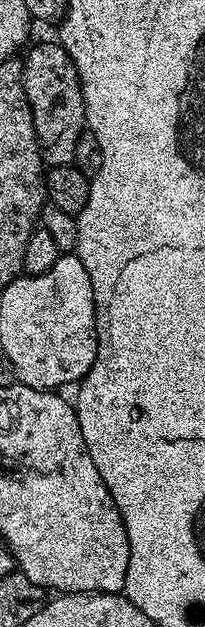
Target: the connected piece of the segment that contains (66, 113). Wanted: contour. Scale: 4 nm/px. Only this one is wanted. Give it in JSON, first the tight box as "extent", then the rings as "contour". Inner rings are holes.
{"extent":[24,41,86,167],"contour":[[[57,41],[42,42],[24,54],[24,92],[32,108],[36,140],[47,167],[69,166],[74,161],[76,140],[86,126],[86,105],[82,85],[68,52]]]}

